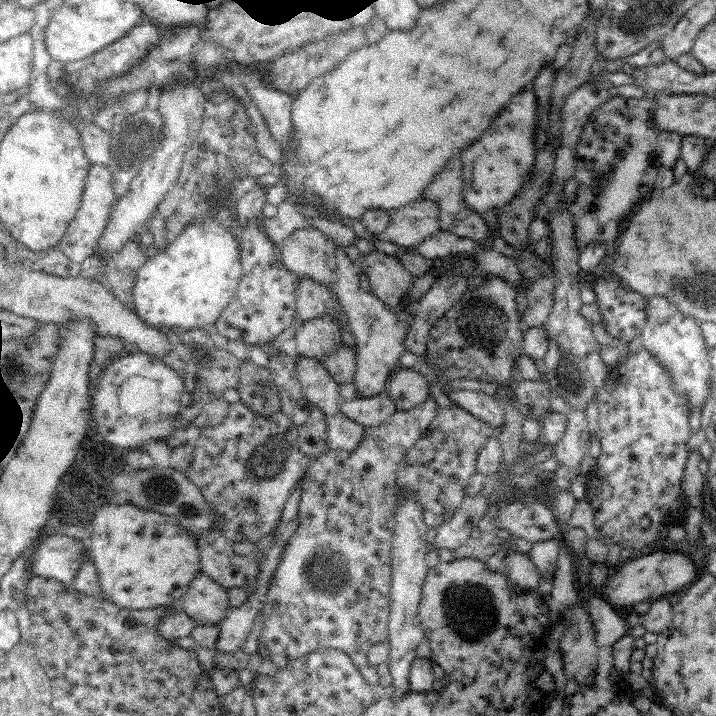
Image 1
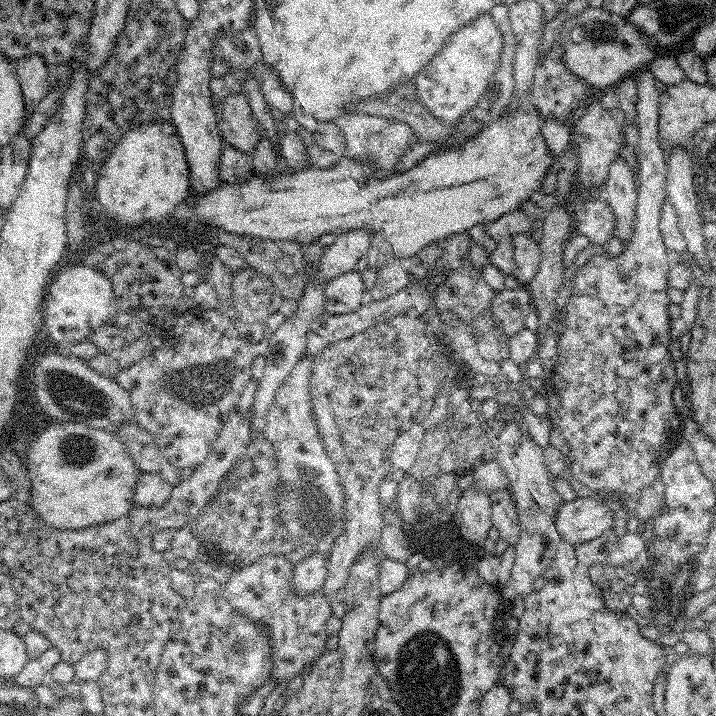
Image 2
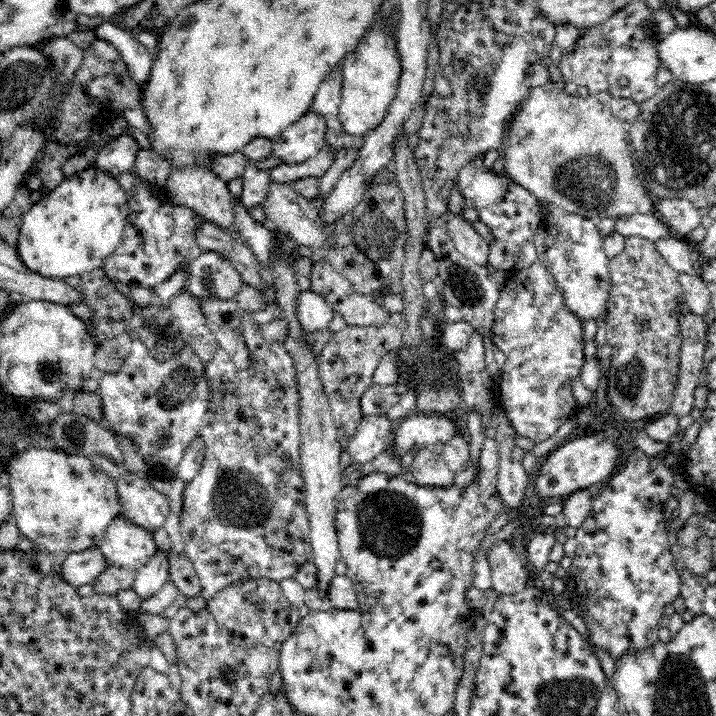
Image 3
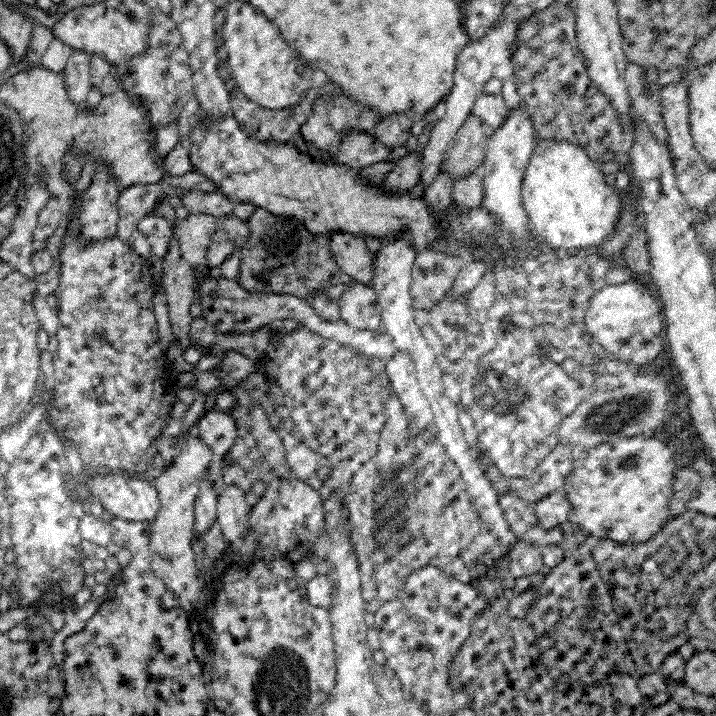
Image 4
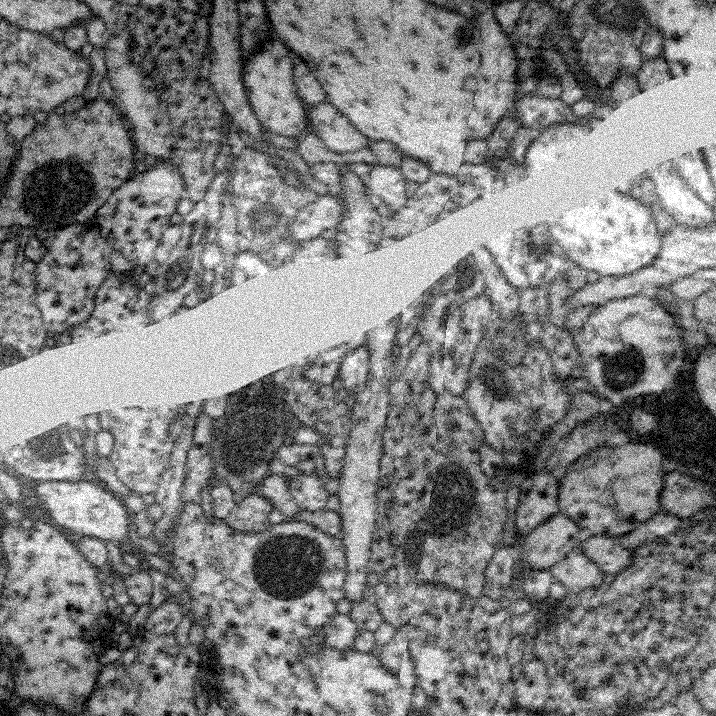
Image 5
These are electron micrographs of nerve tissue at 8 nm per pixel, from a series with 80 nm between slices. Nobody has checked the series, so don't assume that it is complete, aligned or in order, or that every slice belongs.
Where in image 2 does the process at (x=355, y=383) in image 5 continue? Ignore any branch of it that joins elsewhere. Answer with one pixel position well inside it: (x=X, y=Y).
(x=343, y=295)

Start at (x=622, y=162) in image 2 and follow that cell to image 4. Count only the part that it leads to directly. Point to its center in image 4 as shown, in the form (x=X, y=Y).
(x=99, y=217)

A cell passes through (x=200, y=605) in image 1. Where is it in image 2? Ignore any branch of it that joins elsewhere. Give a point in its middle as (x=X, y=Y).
(x=151, y=491)

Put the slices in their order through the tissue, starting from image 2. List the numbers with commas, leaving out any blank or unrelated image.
2, 4, 1, 3, 5

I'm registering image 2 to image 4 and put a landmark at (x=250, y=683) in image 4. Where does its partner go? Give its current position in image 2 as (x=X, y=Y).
(x=458, y=669)

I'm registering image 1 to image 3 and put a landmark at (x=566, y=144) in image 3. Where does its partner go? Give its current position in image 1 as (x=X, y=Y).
(x=681, y=247)

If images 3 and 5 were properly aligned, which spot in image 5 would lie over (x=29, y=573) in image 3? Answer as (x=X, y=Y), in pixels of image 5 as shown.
(x=650, y=553)

